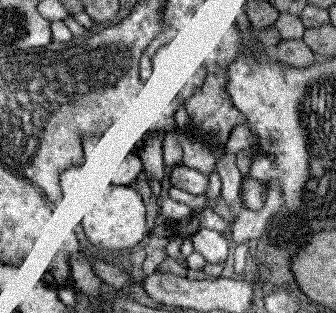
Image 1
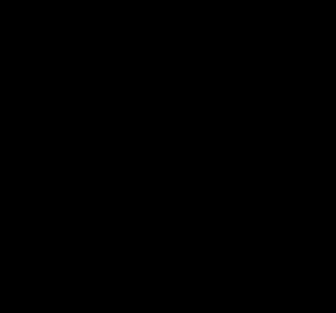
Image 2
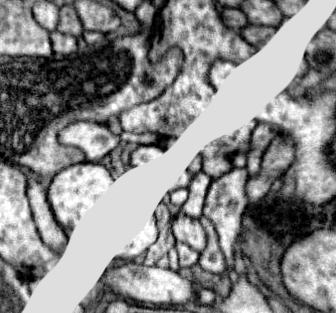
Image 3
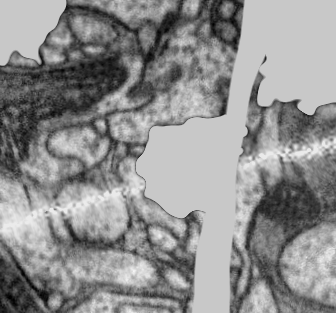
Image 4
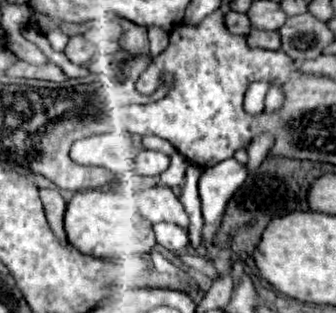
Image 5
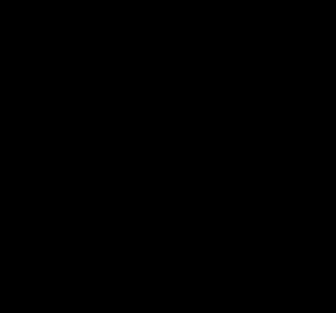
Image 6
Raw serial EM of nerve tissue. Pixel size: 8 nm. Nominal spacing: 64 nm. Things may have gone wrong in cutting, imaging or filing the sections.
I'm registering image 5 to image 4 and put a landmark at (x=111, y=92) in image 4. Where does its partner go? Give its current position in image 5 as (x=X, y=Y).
(x=124, y=85)

